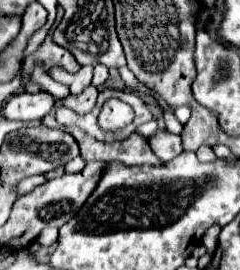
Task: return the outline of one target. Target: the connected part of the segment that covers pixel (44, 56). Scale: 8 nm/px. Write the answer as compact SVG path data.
M49 33L47 39L43 41L43 45L41 45L31 57L27 57L25 63L23 63L23 89L25 89L25 91L31 91L31 89L39 91L39 87L29 85L29 81L27 81L29 69L31 69L37 61L41 61L41 63L45 65L45 69L55 67L55 65L61 65L61 67L65 67L67 71L79 71L79 69L81 69L79 63L73 59L73 55L71 55L69 51L65 51L63 47L59 47L59 45L53 41L51 33Z

